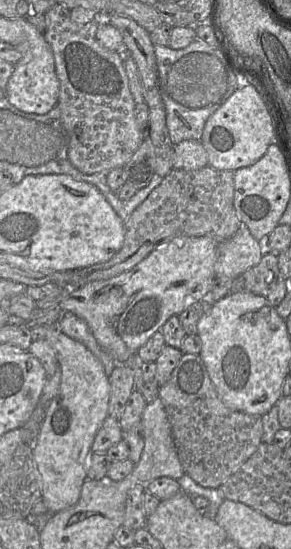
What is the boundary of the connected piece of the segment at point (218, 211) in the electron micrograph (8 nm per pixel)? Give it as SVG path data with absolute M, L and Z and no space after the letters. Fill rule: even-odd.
M210 165L188 171L172 169L162 183L124 221L124 244L108 261L76 271L76 282L61 287L79 288L131 270L158 246L183 236L210 236L223 242L241 227L234 208L234 171L216 170Z

